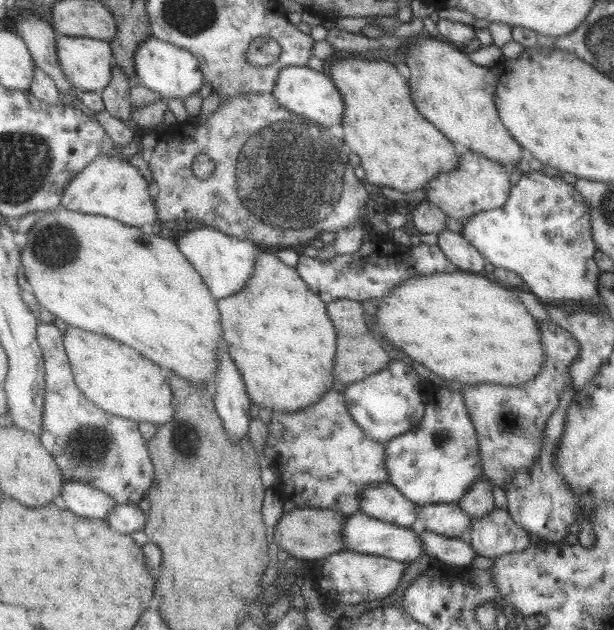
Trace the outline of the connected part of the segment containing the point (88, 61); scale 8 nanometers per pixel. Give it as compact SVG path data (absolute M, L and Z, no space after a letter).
M60 32L58 37L58 54L60 64L66 72L67 79L80 91L103 91L113 79L117 64L110 41L98 40L96 37L68 36Z

